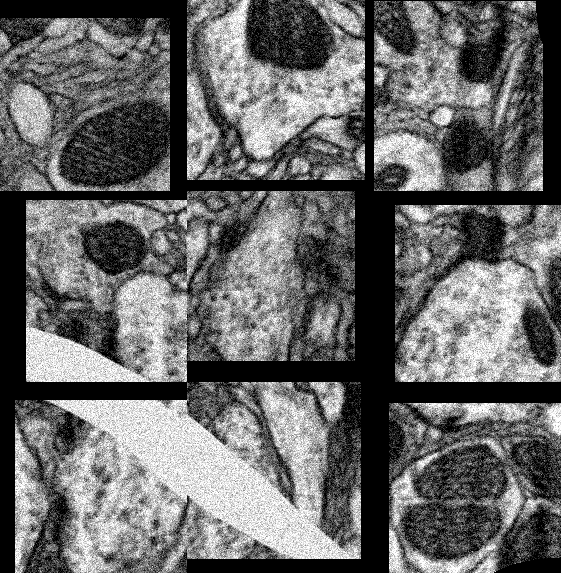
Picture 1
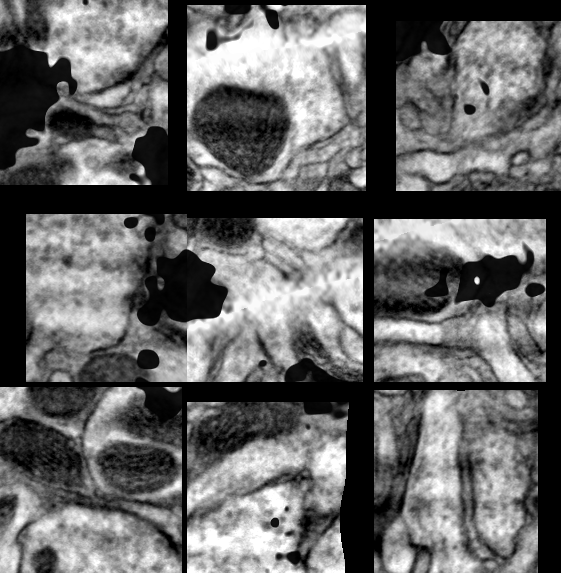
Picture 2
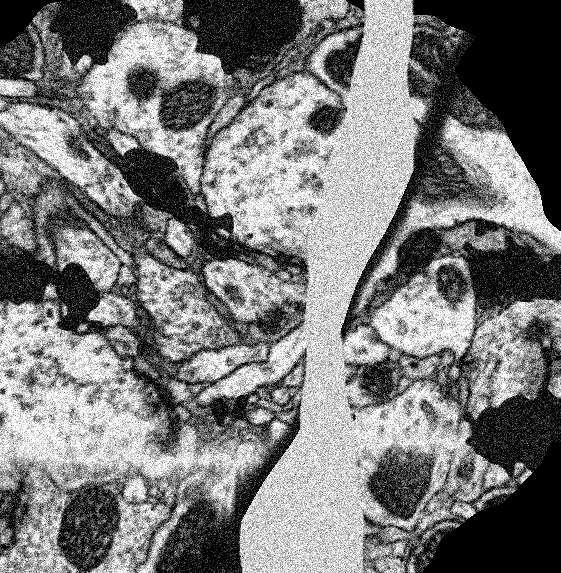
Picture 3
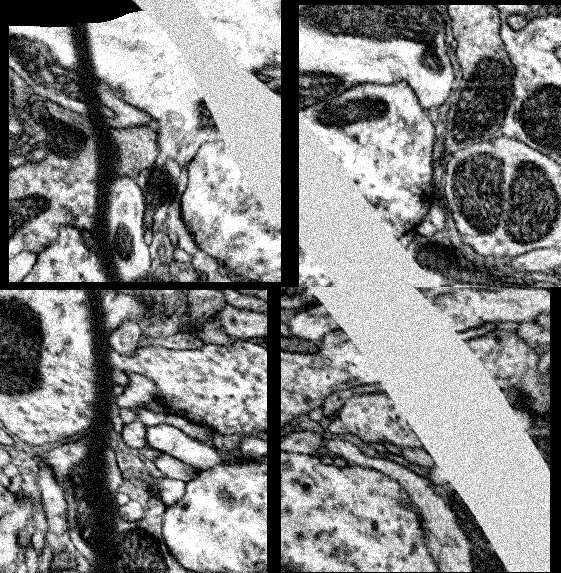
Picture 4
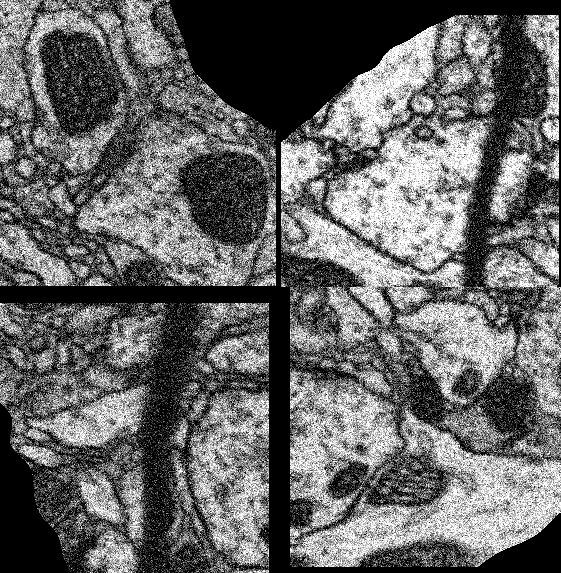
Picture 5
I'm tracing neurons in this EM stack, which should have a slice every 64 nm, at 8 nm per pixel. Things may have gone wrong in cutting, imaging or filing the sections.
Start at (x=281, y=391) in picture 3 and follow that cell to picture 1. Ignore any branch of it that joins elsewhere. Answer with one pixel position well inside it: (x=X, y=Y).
(x=298, y=164)

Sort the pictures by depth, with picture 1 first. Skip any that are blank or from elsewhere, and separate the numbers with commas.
1, 4, 2, 5, 3

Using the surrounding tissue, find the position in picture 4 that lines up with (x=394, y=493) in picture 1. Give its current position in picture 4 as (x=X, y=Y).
(x=491, y=251)

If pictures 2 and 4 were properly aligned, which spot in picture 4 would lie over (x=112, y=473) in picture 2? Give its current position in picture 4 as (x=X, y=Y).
(x=471, y=169)

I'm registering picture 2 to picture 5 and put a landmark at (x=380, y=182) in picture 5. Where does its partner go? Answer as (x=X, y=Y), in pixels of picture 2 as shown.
(x=273, y=543)

